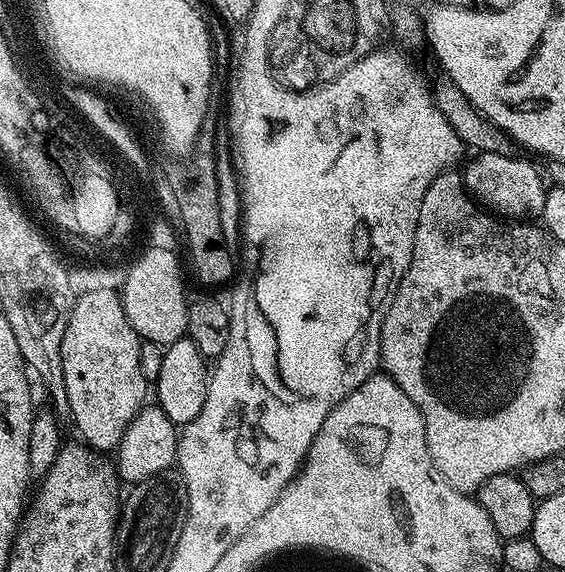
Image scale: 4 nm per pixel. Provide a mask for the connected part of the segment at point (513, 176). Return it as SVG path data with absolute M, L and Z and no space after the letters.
M477 153L476 158L468 167L463 167L464 189L472 195L481 207L487 208L491 213L504 220L536 220L544 213L544 196L546 193L546 178L543 173L536 171L532 162L524 158L516 158L512 154L482 154Z

